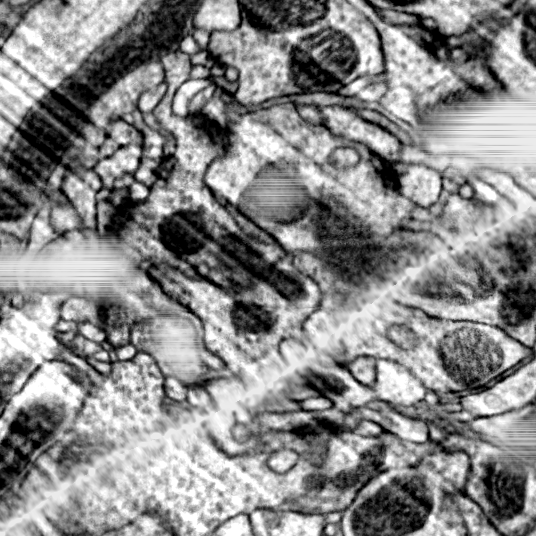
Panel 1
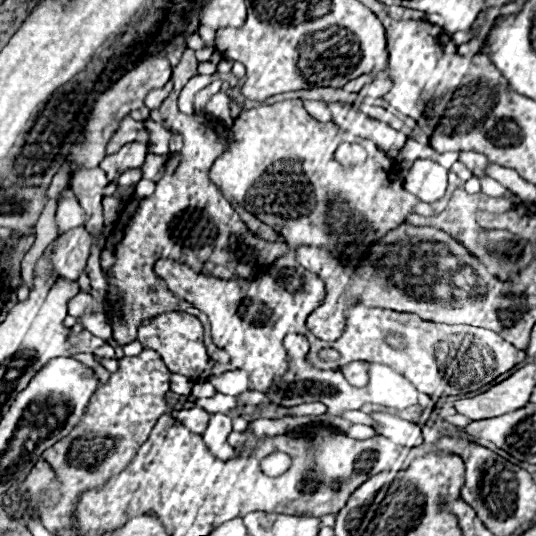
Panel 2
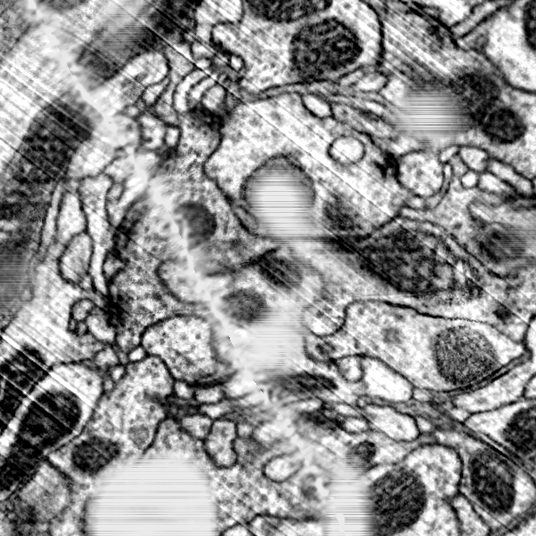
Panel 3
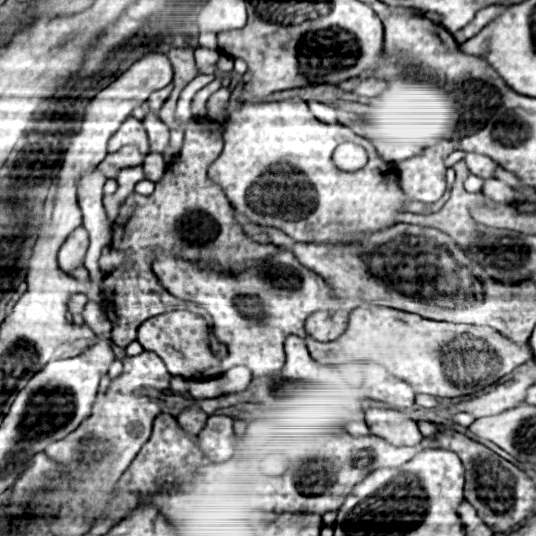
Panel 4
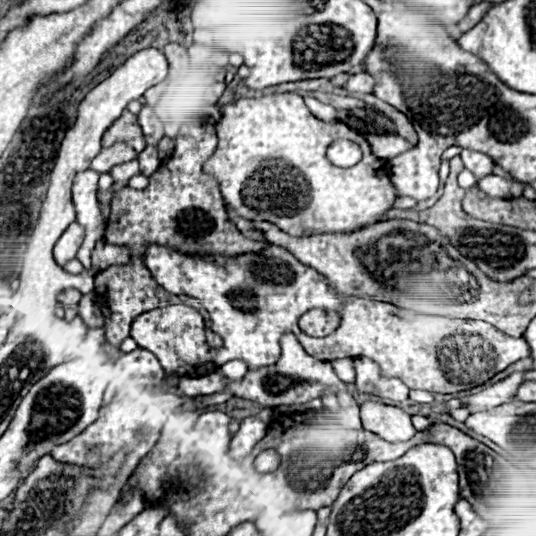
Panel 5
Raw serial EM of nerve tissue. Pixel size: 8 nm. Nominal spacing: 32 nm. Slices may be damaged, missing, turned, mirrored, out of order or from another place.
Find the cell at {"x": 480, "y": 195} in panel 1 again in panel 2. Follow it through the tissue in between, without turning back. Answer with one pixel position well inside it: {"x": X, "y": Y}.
{"x": 490, "y": 187}

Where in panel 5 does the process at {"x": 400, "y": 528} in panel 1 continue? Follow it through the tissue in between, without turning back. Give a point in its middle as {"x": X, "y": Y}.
{"x": 392, "y": 514}

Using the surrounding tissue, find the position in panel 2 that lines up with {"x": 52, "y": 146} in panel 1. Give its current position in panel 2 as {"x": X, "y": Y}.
{"x": 58, "y": 142}

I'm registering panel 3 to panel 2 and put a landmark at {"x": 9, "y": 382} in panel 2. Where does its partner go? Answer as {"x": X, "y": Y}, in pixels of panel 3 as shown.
{"x": 13, "y": 387}

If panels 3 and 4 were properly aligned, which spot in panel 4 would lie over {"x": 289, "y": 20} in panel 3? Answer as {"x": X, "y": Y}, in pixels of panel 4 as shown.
{"x": 293, "y": 25}

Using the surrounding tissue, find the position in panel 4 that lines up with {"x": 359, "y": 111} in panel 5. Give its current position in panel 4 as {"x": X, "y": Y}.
{"x": 364, "y": 116}

